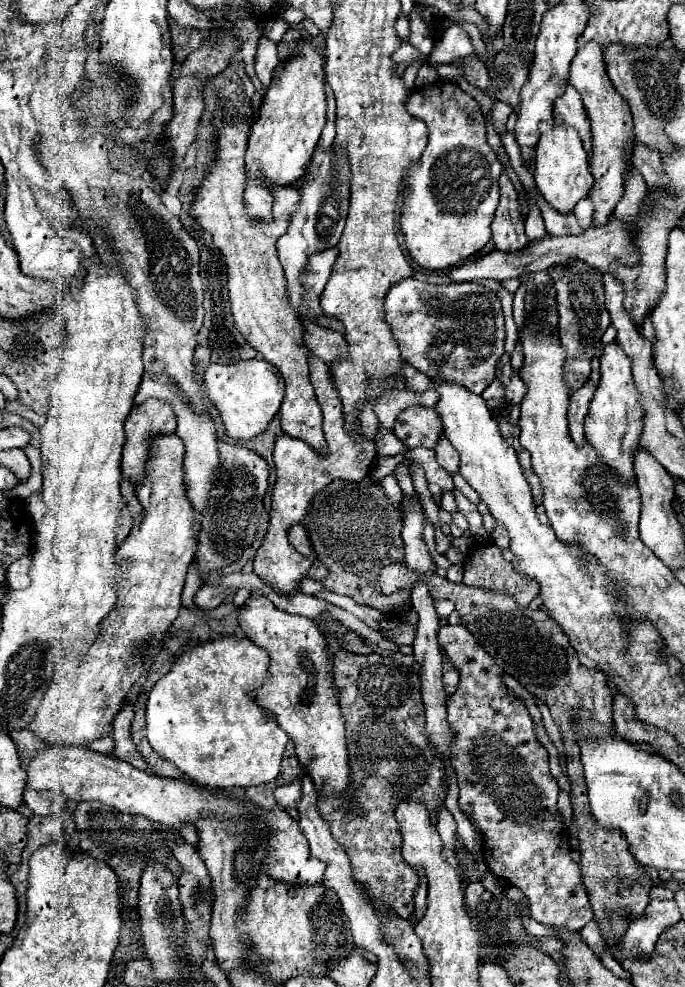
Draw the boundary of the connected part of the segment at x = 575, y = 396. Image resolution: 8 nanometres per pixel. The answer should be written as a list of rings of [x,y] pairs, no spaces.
[[[588,381],[584,387],[572,393],[570,397],[570,407],[568,407],[568,427],[570,427],[570,437],[576,441],[576,445],[584,445],[584,419],[588,415],[588,405],[592,401],[592,393],[596,391],[596,385]]]

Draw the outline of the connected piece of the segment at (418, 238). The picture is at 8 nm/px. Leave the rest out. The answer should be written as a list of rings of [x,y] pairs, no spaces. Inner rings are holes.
[[[436,81],[432,87],[416,89],[406,103],[410,115],[422,119],[428,125],[428,145],[420,161],[408,171],[408,187],[404,195],[404,211],[400,217],[402,235],[410,259],[428,271],[452,269],[472,255],[476,255],[492,237],[490,223],[498,207],[500,189],[498,177],[502,173],[502,163],[486,143],[486,119],[480,111],[480,105],[464,93],[456,83]]]

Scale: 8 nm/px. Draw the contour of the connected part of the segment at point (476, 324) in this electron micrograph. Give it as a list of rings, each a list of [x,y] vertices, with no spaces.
[[[404,279],[386,295],[386,321],[406,363],[430,379],[460,383],[476,395],[482,395],[494,381],[496,363],[504,355],[504,315],[500,299],[484,285],[432,285]]]

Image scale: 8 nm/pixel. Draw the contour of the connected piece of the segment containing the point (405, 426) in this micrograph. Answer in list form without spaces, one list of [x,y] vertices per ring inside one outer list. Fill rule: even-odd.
[[[410,407],[398,415],[394,423],[394,433],[410,449],[434,449],[438,437],[442,437],[442,419],[436,409],[428,411],[426,407]]]

